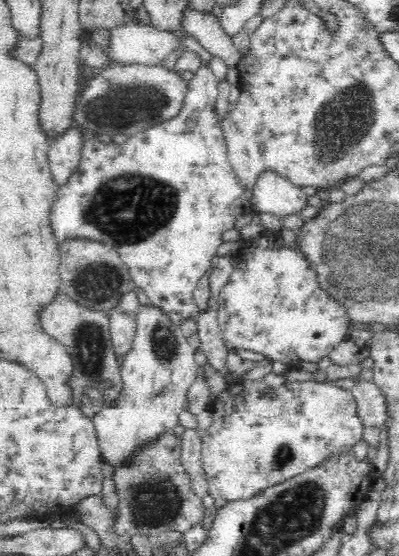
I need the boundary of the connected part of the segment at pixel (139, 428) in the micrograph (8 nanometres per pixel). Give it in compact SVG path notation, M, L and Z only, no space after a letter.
M141 306L136 312L136 334L131 349L123 356L122 387L111 403L93 416L99 453L106 466L131 464L132 456L153 444L166 432L178 427L178 414L188 401L189 388L197 377L194 349L159 308Z

